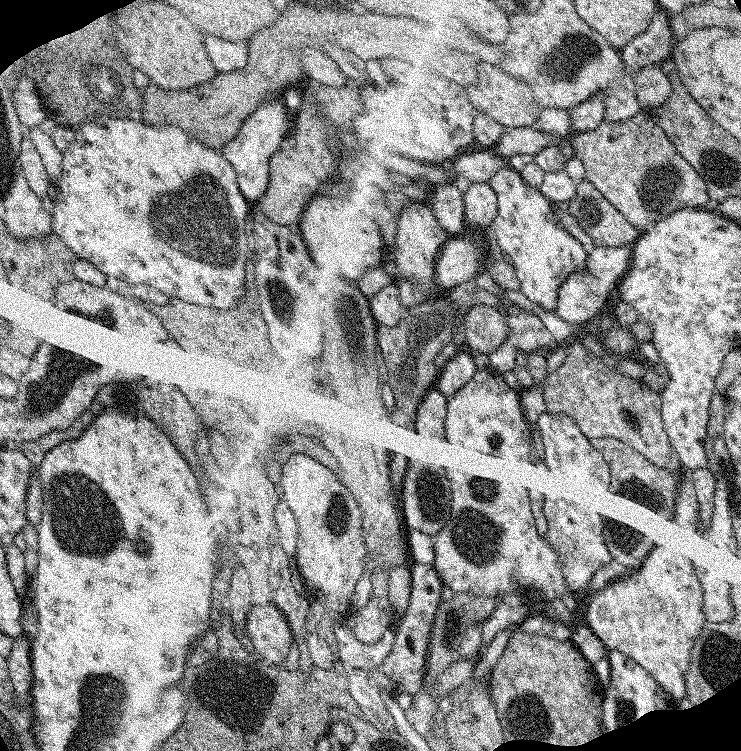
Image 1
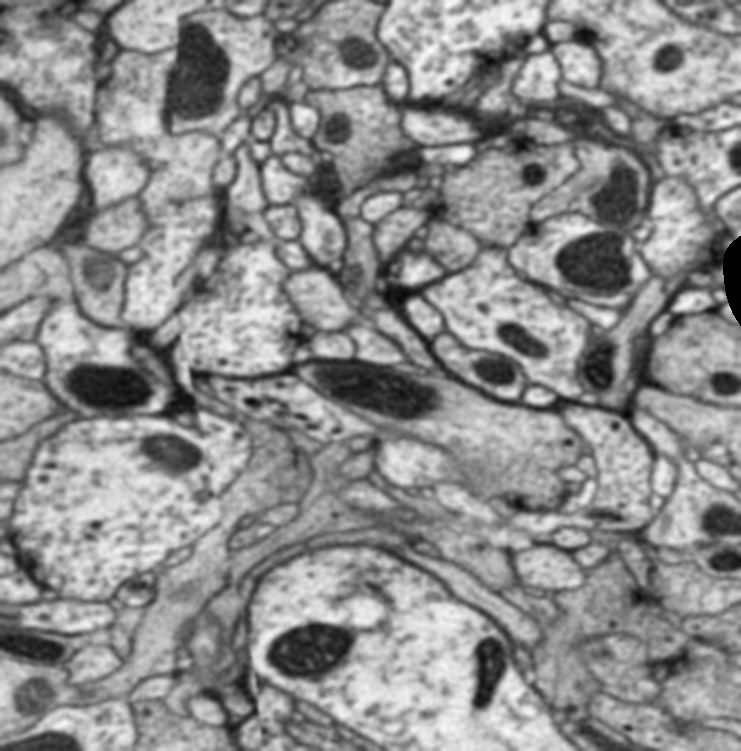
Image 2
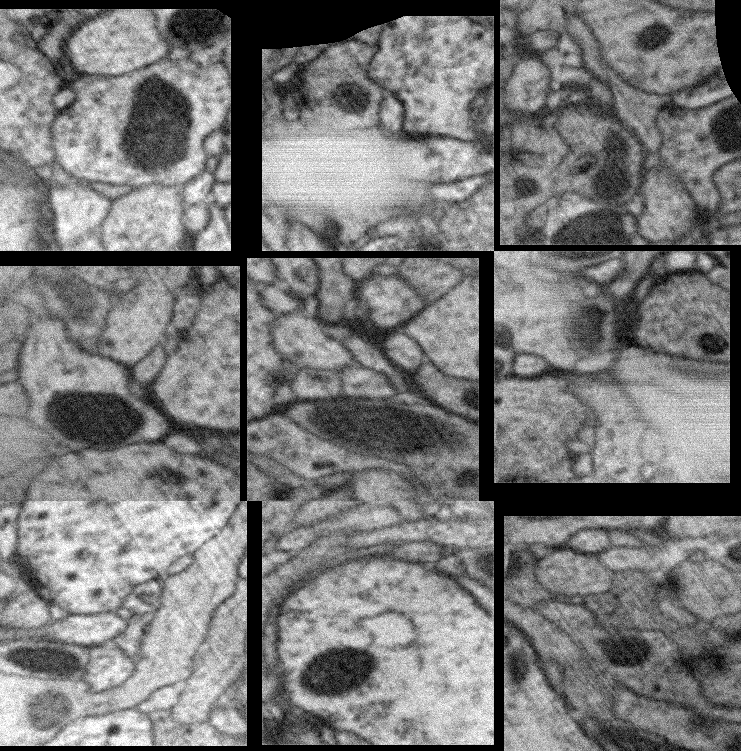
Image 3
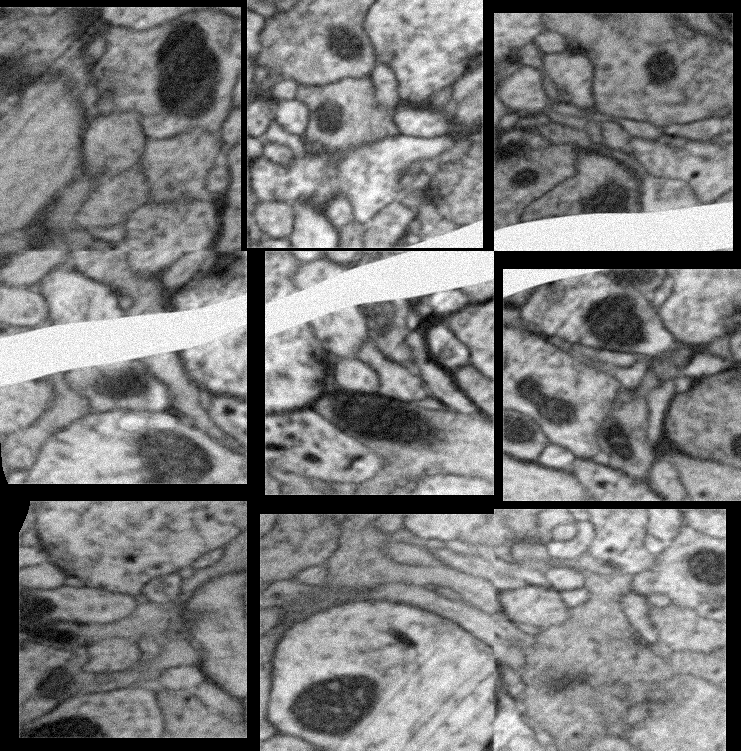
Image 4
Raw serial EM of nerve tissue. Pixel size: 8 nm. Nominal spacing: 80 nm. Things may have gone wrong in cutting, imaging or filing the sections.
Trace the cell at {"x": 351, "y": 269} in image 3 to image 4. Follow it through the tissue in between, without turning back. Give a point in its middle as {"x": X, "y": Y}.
{"x": 385, "y": 232}

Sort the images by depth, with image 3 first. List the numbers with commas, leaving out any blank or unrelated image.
3, 2, 4, 1

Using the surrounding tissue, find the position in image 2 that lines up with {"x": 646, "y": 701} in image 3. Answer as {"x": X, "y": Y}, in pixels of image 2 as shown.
{"x": 614, "y": 702}

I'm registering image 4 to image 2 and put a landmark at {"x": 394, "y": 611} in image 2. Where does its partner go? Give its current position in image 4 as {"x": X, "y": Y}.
{"x": 411, "y": 655}

